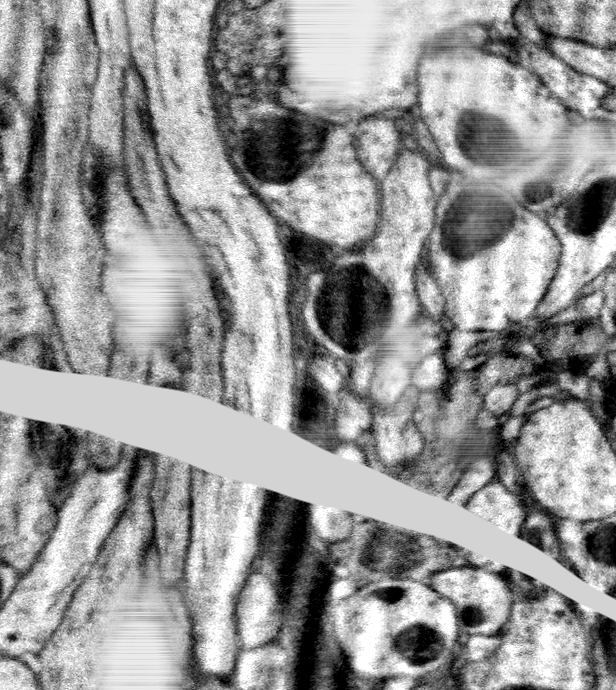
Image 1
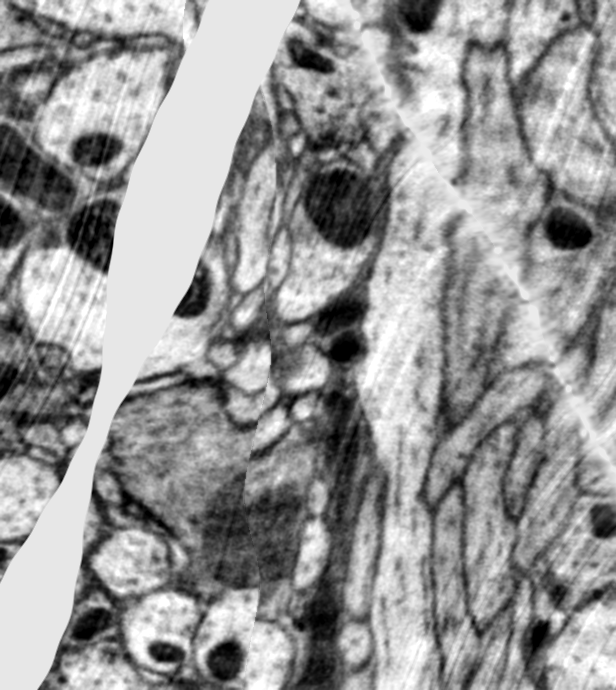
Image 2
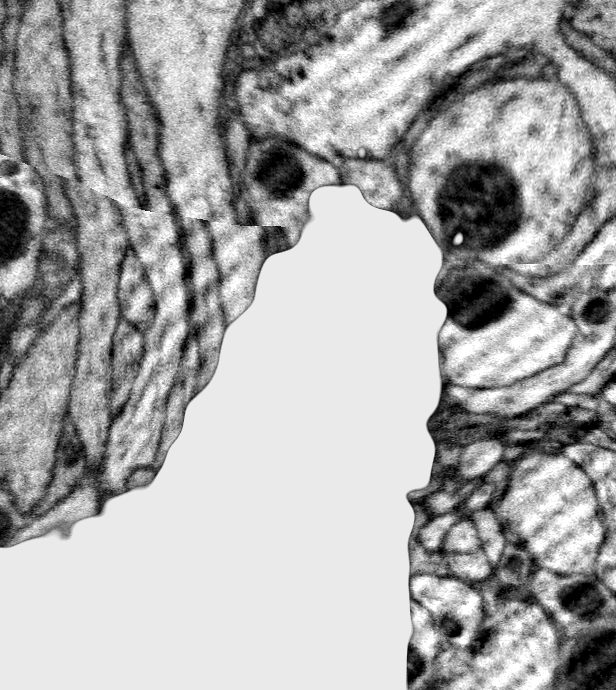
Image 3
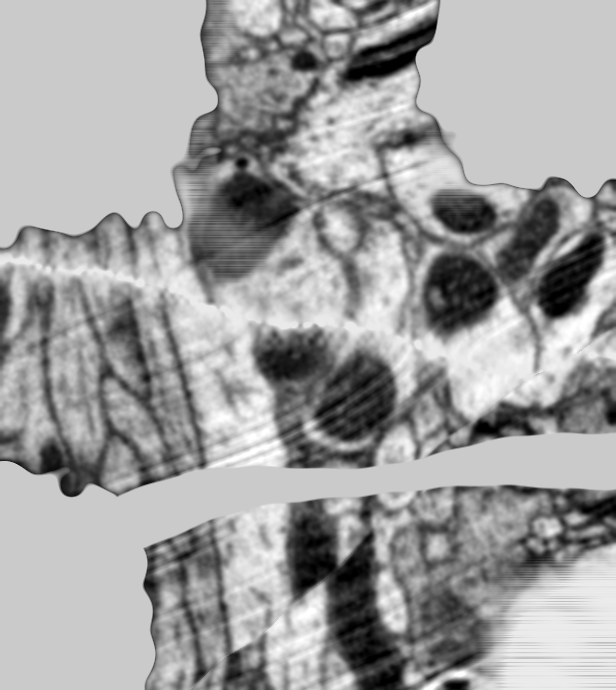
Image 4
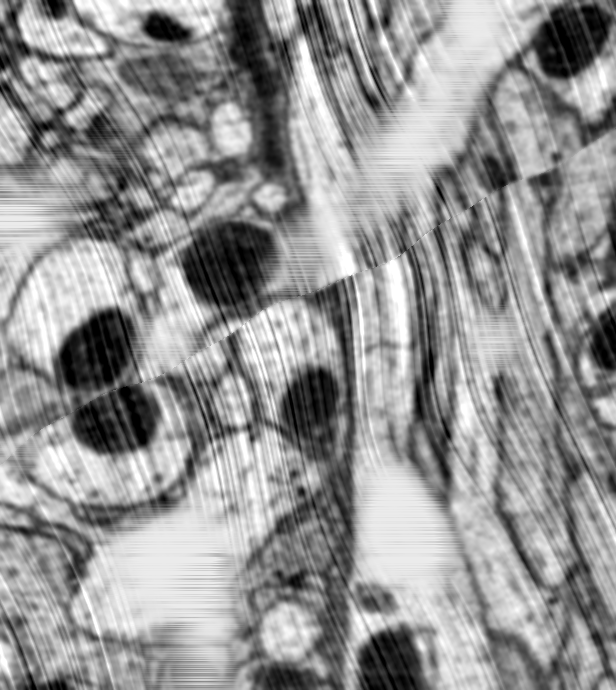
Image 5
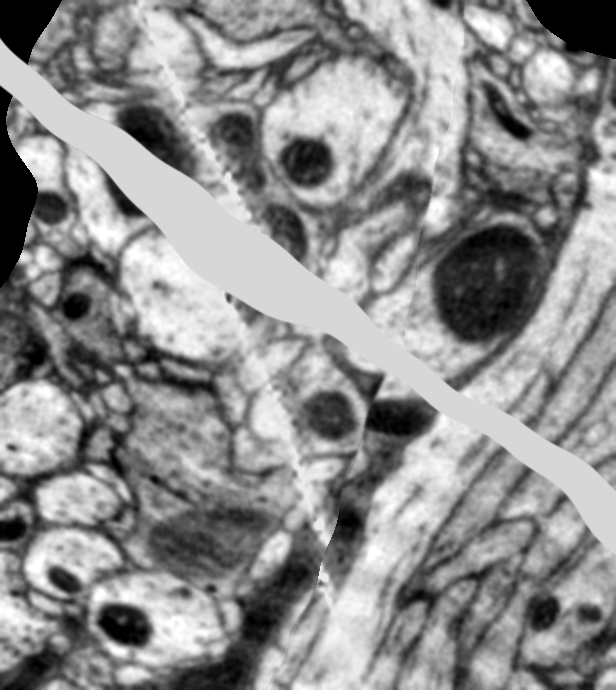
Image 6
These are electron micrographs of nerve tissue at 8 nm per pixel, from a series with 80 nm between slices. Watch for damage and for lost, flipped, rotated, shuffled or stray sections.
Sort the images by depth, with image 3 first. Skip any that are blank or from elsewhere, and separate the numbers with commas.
3, 5, 1, 4, 6, 2

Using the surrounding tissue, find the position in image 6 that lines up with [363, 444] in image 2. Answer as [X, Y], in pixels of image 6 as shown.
[354, 549]

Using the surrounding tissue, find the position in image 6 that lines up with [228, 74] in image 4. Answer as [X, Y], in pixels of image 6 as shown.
[553, 148]

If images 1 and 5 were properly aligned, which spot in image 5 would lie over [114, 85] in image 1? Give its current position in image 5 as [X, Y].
[468, 482]

